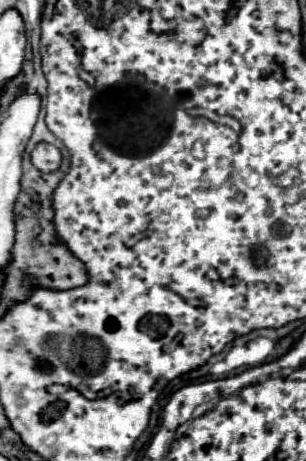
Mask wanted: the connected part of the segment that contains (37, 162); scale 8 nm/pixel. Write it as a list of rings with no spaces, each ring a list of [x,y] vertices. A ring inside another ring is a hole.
[[[38,143],[36,149],[32,151],[32,163],[38,171],[42,173],[52,173],[60,167],[62,163],[62,153],[58,151],[58,147],[50,145],[50,143]]]

